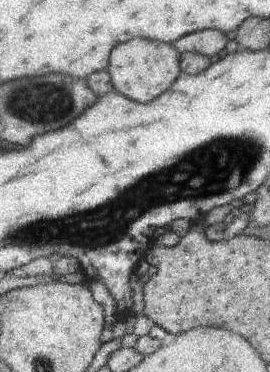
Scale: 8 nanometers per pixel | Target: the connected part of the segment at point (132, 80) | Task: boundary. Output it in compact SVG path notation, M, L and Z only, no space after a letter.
M134 39L119 44L111 54L108 70L113 78L115 90L136 102L152 102L162 96L181 75L181 53L170 43L160 40Z

